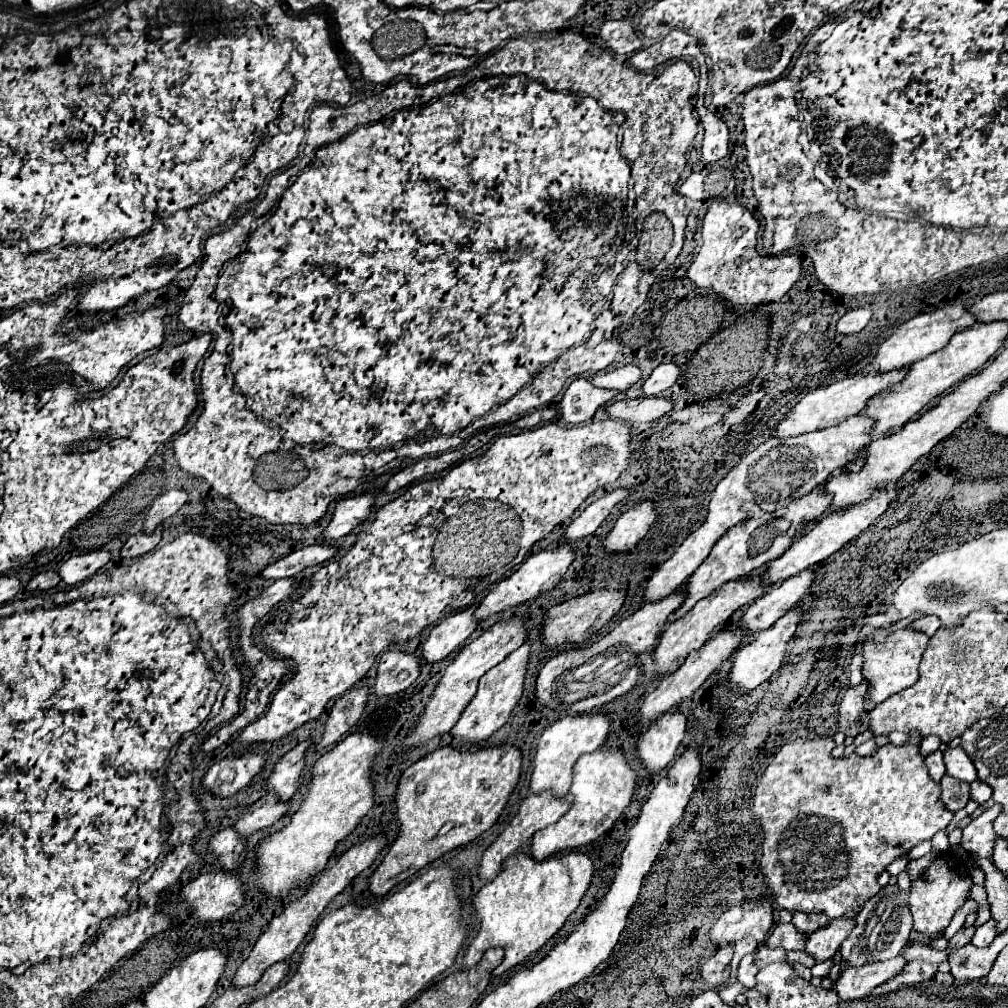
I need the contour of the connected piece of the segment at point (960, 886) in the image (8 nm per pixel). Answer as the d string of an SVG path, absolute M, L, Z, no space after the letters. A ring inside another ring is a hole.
M944 855L937 858L928 870L912 882L908 906L914 916L914 930L926 934L926 936L940 936L948 928L952 916L964 902L970 898L972 880L968 874L960 872L960 864L948 864L950 856Z

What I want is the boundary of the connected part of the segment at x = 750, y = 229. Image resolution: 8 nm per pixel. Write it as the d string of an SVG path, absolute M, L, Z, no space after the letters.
M716 200L712 202L708 214L704 216L704 224L702 224L702 248L698 252L698 256L694 258L692 266L688 268L688 278L702 288L710 288L716 294L724 296L728 302L732 304L768 304L774 300L780 300L800 278L802 272L802 260L796 254L784 254L773 257L760 256L756 252L756 230L758 230L758 220L750 214L750 210L746 210L740 204L728 204L724 200Z

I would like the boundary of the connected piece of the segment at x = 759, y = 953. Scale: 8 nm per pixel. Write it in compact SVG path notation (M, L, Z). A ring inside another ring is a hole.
M762 944L754 954L754 962L756 962L758 968L764 968L764 966L768 966L772 962L786 962L786 950L780 950L780 948L772 950L766 944Z

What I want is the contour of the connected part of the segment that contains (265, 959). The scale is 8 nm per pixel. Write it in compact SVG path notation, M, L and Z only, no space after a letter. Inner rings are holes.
M380 834L380 836L374 836L374 838L368 838L364 840L362 844L356 844L352 846L348 852L344 852L338 862L330 868L330 870L324 870L320 874L320 878L302 894L302 898L296 898L292 900L290 904L284 906L282 914L280 916L274 916L268 924L268 928L264 930L264 934L258 938L258 942L254 944L248 960L238 968L236 976L234 976L234 982L232 986L252 986L258 982L258 978L264 974L264 970L280 960L286 960L288 956L292 956L296 952L296 948L304 942L304 938L308 936L310 928L314 926L316 918L324 912L324 908L328 906L328 902L338 896L362 870L370 868L376 860L376 856L382 852L382 848L386 846L386 836Z

